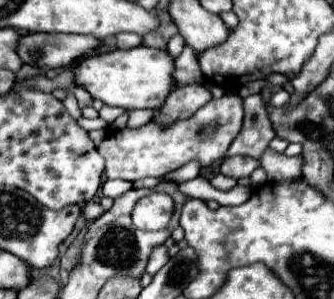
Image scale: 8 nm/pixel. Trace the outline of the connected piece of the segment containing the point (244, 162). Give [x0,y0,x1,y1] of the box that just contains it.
[220,155,258,179]

